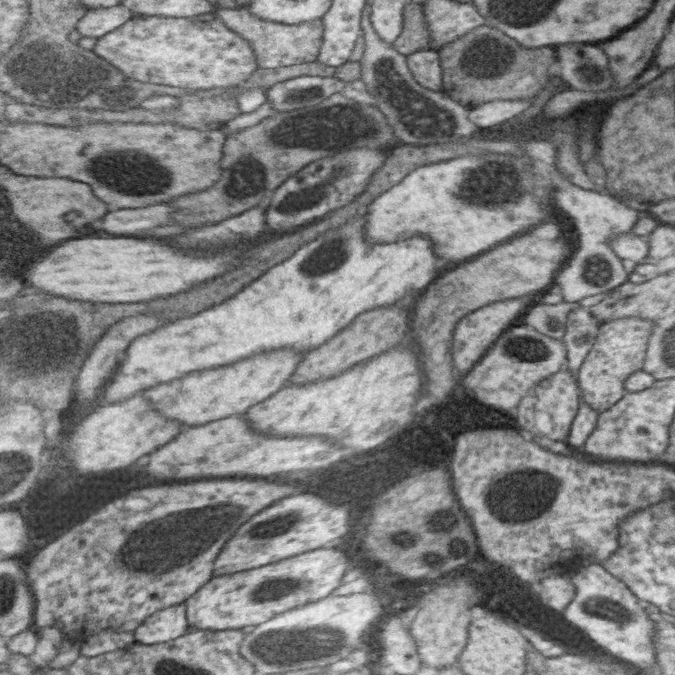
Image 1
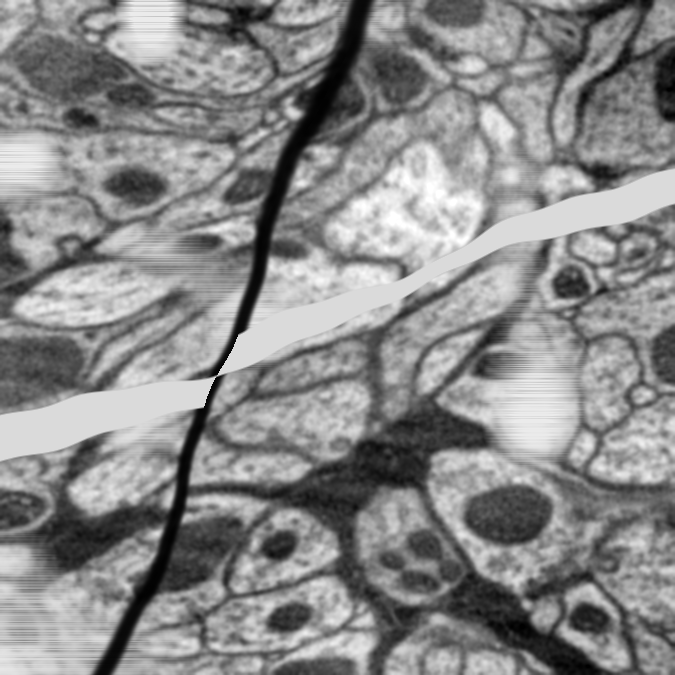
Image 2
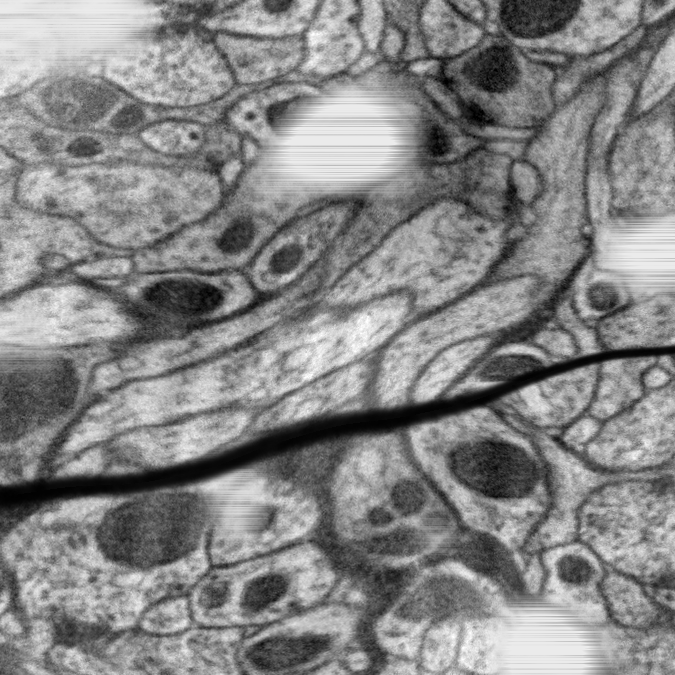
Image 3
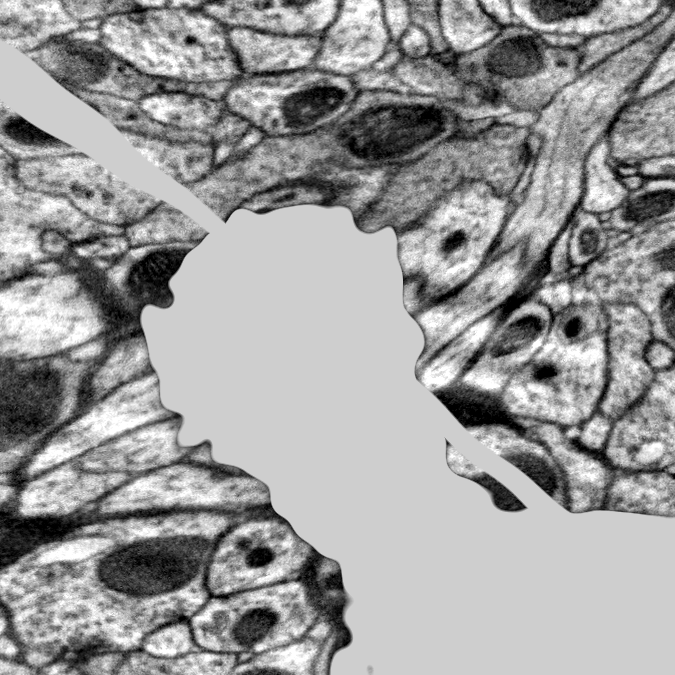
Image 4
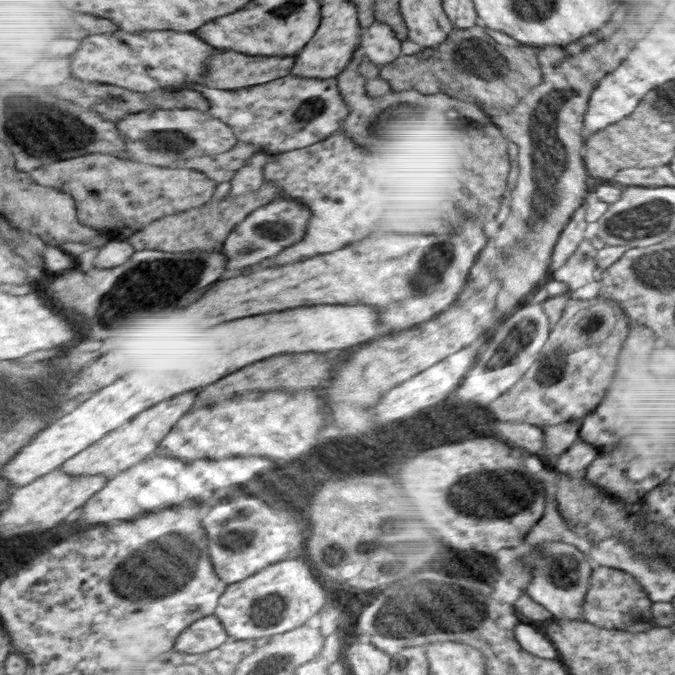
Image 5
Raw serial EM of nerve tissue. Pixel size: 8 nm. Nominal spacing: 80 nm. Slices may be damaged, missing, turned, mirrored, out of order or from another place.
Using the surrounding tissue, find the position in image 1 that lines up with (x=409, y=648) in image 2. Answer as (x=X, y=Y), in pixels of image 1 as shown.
(x=401, y=621)

